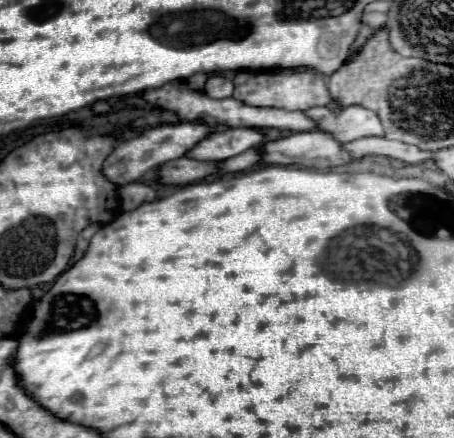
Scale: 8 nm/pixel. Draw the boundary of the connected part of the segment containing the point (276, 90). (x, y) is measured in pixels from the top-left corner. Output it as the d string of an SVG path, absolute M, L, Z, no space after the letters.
M239 71L233 77L235 93L233 99L243 99L243 103L251 103L251 107L283 107L287 111L305 111L311 107L331 105L331 95L323 77L317 71Z

